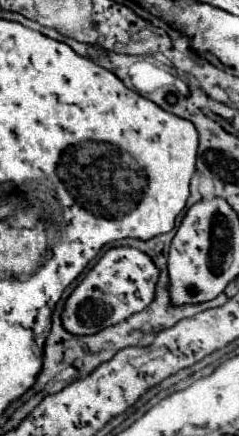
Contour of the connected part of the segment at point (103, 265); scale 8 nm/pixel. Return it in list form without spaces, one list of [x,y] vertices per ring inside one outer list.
[[[134,247],[108,249],[68,297],[62,311],[64,329],[74,335],[92,335],[146,309],[154,299],[158,275],[158,267],[146,253]]]

